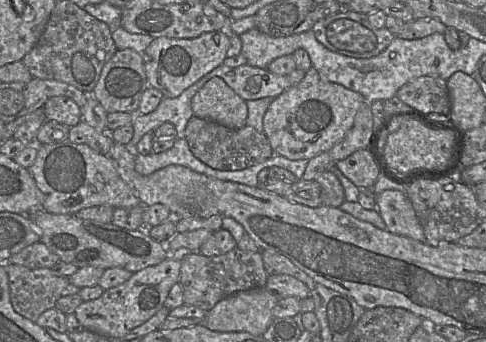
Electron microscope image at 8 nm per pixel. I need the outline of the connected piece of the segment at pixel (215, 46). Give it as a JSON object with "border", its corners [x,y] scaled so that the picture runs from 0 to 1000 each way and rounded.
{"border":[[[434,91],[403,111],[317,111],[294,152],[307,254],[329,263],[340,287],[366,284],[418,222],[459,187],[471,126],[473,99],[467,91]]]}

